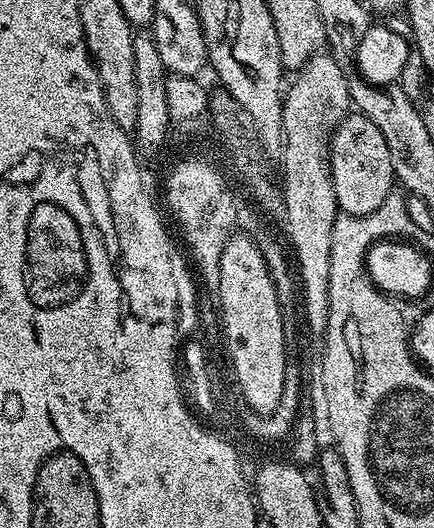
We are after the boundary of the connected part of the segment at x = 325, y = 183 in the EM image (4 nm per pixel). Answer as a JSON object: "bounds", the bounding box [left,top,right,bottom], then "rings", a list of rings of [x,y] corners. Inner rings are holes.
{"bounds":[282,54,350,334],"rings":[[[317,54],[309,58],[304,64],[303,68],[295,73],[294,78],[296,81],[292,85],[287,85],[284,92],[284,109],[282,110],[282,130],[284,131],[284,150],[282,153],[282,161],[284,160],[284,186],[282,184],[282,193],[285,196],[286,202],[286,218],[282,221],[283,227],[288,227],[288,240],[290,245],[291,255],[294,257],[294,264],[300,267],[300,276],[298,272],[298,284],[302,289],[302,316],[308,319],[308,328],[312,332],[320,332],[319,334],[327,333],[328,330],[328,311],[330,310],[330,242],[332,241],[332,235],[334,234],[334,222],[338,215],[338,209],[336,207],[336,195],[334,194],[334,186],[332,185],[332,171],[328,169],[328,150],[330,147],[329,137],[331,137],[335,127],[349,115],[350,101],[348,98],[348,83],[346,78],[342,74],[342,70],[338,66],[338,62],[334,62],[334,58],[330,54]]]}

